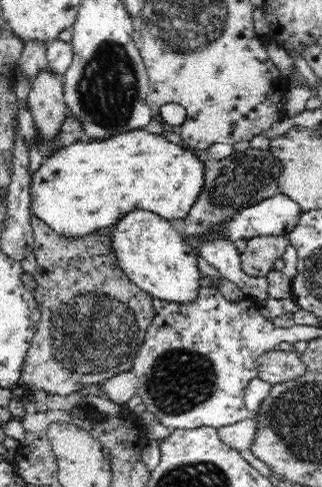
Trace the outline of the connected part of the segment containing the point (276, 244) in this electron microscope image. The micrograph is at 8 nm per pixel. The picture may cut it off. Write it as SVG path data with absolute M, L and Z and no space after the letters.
M254 237L241 252L241 267L248 276L265 277L277 258L282 258L288 237Z

